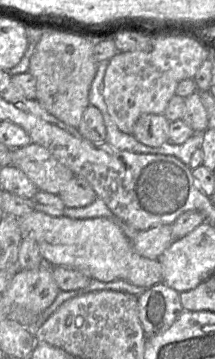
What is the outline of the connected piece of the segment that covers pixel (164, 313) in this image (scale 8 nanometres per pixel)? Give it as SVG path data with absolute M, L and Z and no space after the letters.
M163 282L138 296L137 306L146 338L165 332L184 311L180 293Z

